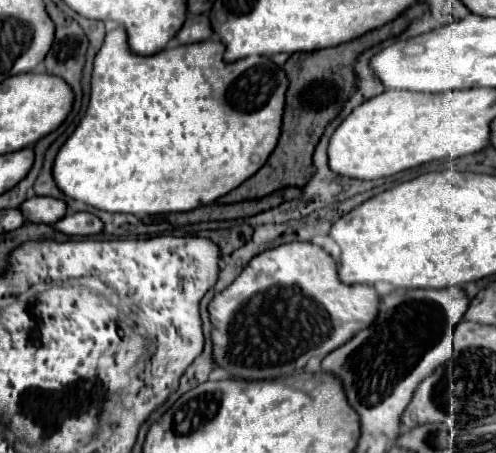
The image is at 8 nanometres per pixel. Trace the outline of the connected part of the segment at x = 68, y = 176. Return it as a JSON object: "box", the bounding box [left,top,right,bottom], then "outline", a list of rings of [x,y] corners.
{"box":[55,28,289,214],"outline":[[[125,28],[107,32],[93,62],[87,114],[55,158],[57,186],[67,196],[99,210],[165,214],[211,204],[251,178],[277,146],[289,80],[271,56],[225,62],[223,50],[223,42],[205,40],[141,56],[131,52]]]}

